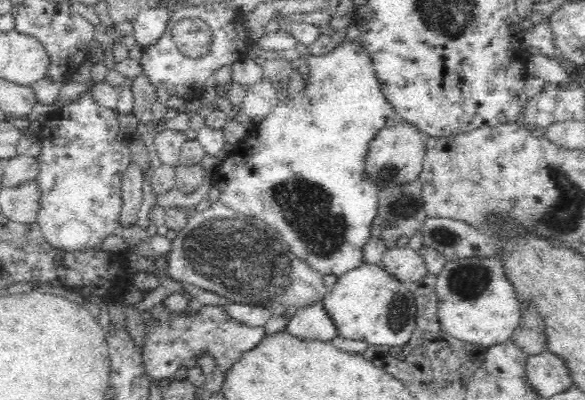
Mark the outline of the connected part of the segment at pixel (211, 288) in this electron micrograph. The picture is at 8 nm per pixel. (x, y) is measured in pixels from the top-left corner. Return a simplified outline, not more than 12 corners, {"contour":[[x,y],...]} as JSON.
{"contour":[[219,200],[188,217],[164,273],[231,302],[321,302],[281,234]]}

